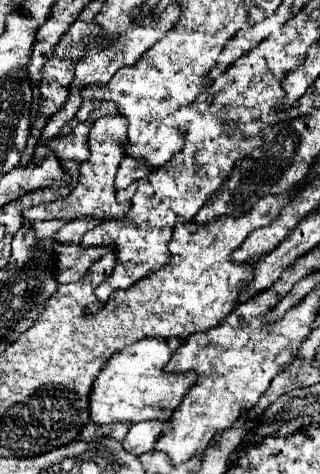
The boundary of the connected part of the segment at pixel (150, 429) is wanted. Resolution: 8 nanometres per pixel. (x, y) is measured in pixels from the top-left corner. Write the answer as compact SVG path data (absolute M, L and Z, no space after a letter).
M154 420L154 422L142 422L142 424L134 424L130 426L126 438L122 440L122 446L128 452L134 452L136 456L150 452L154 448L154 442L158 440L158 436L162 434L166 422Z

